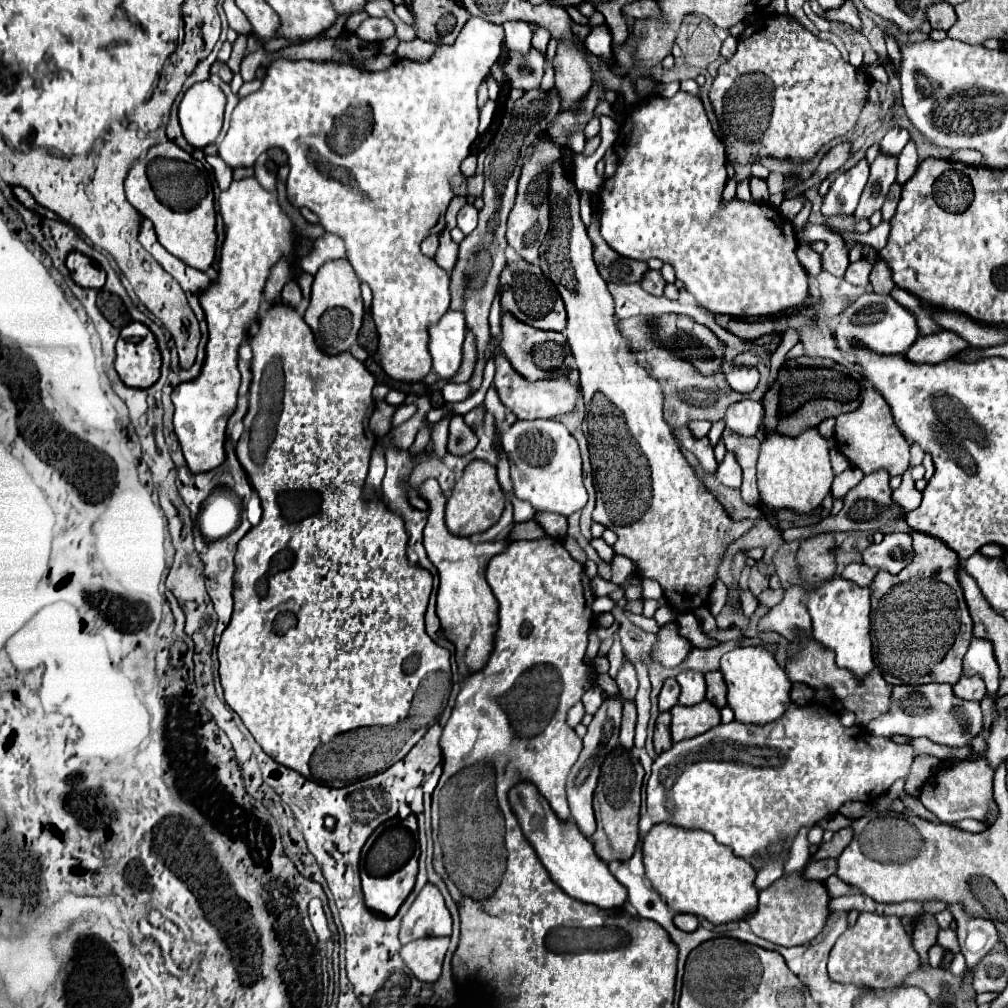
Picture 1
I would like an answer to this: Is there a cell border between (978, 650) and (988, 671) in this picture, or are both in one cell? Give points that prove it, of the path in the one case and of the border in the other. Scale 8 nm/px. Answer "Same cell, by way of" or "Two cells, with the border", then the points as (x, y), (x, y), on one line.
Same cell, by way of (987, 661)

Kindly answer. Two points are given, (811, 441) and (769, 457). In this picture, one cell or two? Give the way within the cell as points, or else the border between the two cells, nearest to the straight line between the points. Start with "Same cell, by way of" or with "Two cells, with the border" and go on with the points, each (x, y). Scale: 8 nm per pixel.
Same cell, by way of (803, 454)

